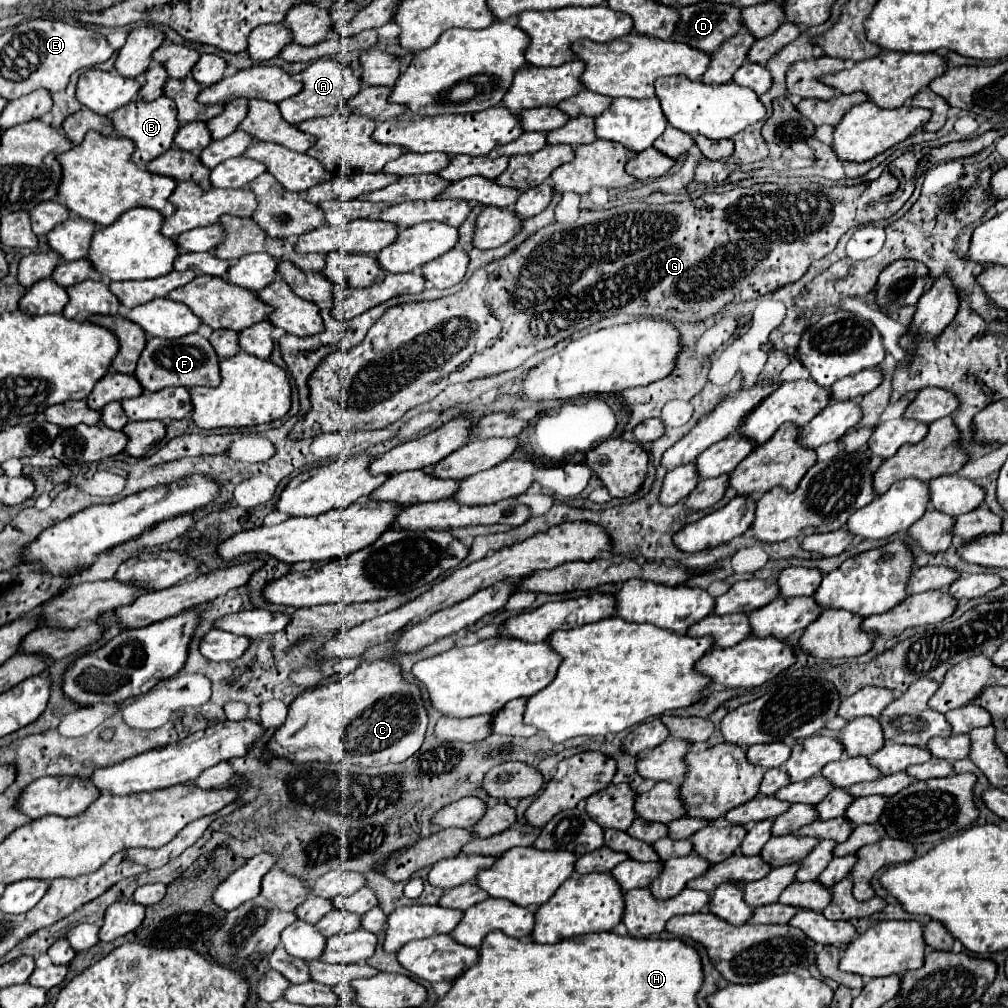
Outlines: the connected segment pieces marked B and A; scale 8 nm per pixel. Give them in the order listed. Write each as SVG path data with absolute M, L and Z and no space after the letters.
M160 96L154 102L130 102L118 110L114 110L110 114L110 122L118 136L134 142L134 152L132 152L130 160L138 166L148 164L152 158L160 156L164 150L168 150L172 146L172 134L176 134L176 130L180 128L178 120L176 120L176 104L166 96Z
M330 58L316 60L306 70L302 70L300 82L302 82L300 94L286 98L284 102L278 104L280 114L288 124L298 124L298 122L304 122L304 120L310 120L310 118L332 114L336 110L336 106L340 106L340 102L346 102L348 98L358 94L358 90L362 86L360 78L356 78L348 66L342 66L342 64L338 64L336 60L330 60Z

